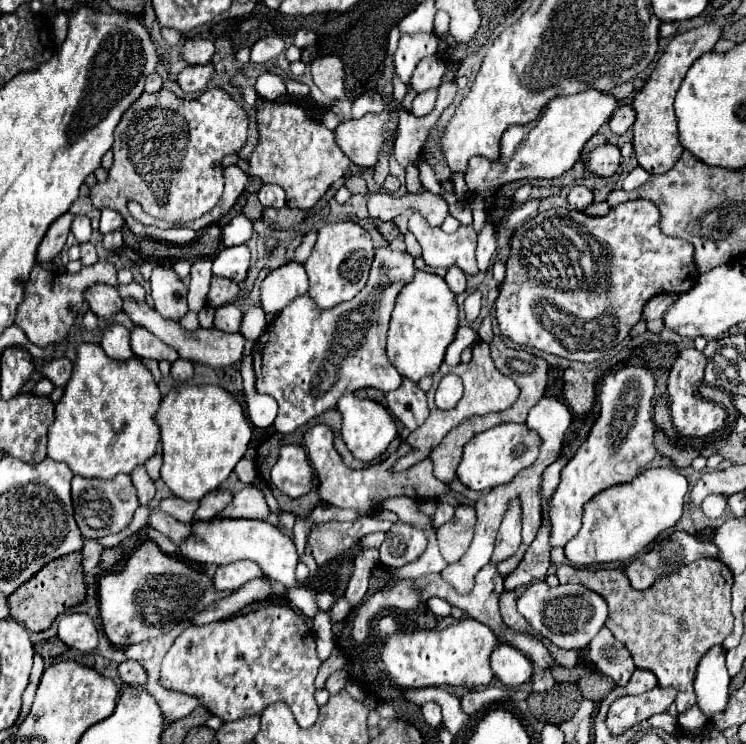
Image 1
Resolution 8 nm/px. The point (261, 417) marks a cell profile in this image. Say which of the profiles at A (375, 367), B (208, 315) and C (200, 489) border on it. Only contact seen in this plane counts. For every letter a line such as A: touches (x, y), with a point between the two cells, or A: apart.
A: touches (263, 392)
B: apart
C: touches (247, 417)

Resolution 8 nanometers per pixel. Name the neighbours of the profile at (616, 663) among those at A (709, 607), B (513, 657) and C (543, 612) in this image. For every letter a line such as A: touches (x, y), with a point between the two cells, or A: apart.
A: touches (622, 643)
B: apart
C: touches (593, 637)

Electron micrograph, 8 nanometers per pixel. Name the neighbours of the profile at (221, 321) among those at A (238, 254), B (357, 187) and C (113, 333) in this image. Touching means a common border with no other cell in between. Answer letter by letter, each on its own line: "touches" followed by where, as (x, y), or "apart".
A: apart
B: apart
C: apart

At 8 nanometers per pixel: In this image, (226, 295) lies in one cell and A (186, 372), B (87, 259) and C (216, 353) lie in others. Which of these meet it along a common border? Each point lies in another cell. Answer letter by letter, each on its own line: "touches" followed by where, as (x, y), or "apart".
A: apart
B: apart
C: apart

